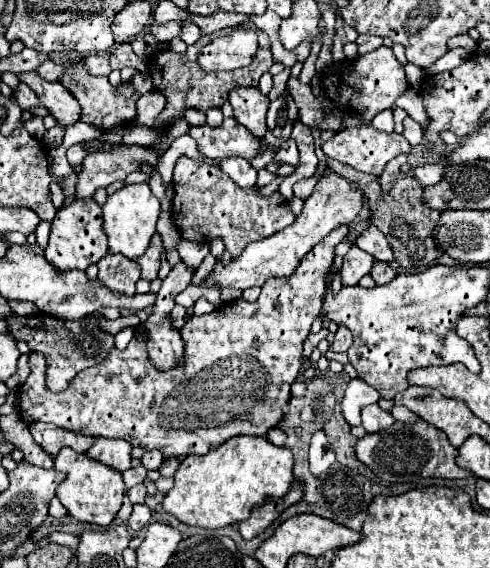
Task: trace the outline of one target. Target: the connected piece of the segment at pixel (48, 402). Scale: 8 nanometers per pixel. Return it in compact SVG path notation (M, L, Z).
M339 227L327 239L317 243L317 247L307 253L295 275L287 279L271 277L257 301L247 303L245 299L223 303L221 309L215 309L209 315L189 317L185 327L181 329L181 337L185 341L185 365L171 371L157 371L147 357L145 341L133 339L125 351L113 349L107 359L99 365L89 367L71 379L67 391L53 393L45 387L45 357L43 353L29 355L31 375L21 385L21 413L27 423L43 421L53 423L57 427L85 433L93 437L109 437L109 439L125 439L133 447L143 449L159 449L165 457L187 457L187 455L205 455L211 449L217 449L227 439L237 435L267 435L269 429L277 427L283 417L283 407L289 403L289 389L301 369L301 351L303 341L309 335L311 323L319 317L321 297L325 293L323 275L333 265L333 249L347 237L349 227Z

